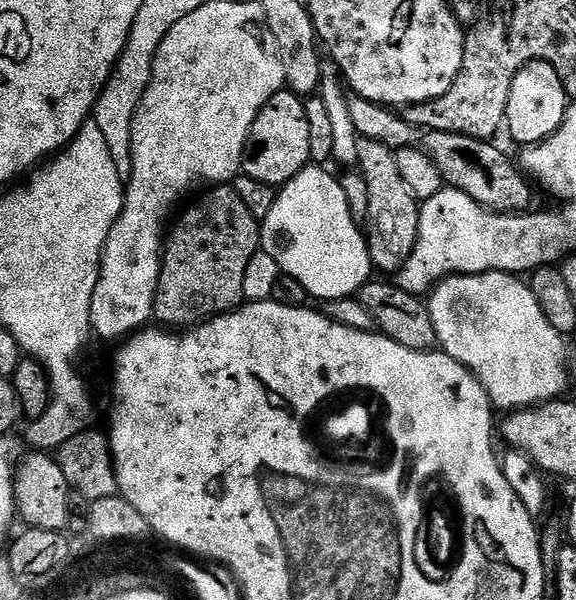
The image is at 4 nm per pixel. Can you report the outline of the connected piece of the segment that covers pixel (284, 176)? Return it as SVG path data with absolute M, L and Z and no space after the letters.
M289 91L272 95L252 123L246 149L242 153L241 172L265 185L281 187L309 164L309 125L305 100Z

